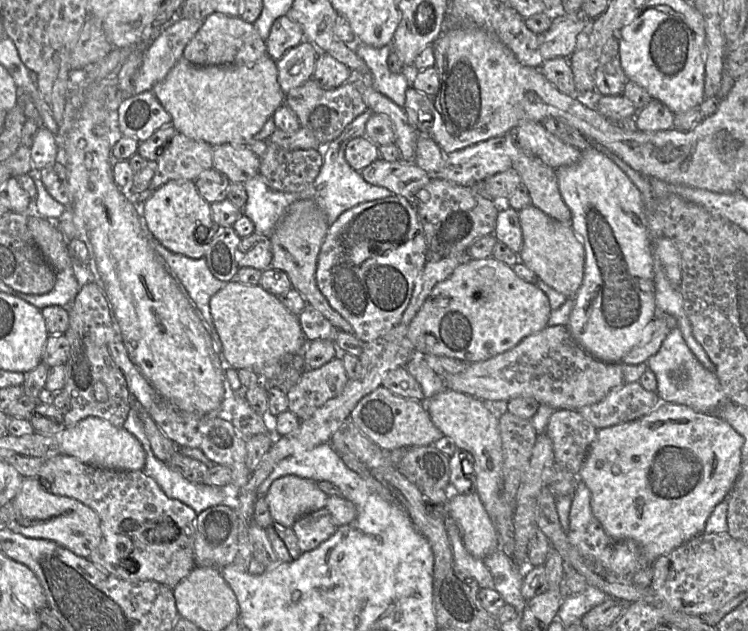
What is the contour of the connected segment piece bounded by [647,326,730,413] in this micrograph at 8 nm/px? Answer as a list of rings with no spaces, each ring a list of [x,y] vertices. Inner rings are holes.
[[[672,328],[656,354],[647,361],[657,379],[661,402],[682,404],[703,413],[715,413],[727,401],[715,372],[706,369],[686,344],[680,328]]]

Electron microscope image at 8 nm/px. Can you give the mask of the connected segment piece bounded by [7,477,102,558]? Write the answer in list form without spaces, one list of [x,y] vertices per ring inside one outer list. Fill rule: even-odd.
[[[25,477],[18,494],[12,500],[14,523],[7,528],[28,538],[53,541],[77,556],[89,558],[102,539],[100,518],[83,503],[48,492],[38,477]]]

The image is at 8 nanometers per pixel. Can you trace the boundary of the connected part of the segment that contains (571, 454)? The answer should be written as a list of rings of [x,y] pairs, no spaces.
[[[554,410],[545,433],[553,443],[555,463],[578,475],[598,429],[577,410]]]

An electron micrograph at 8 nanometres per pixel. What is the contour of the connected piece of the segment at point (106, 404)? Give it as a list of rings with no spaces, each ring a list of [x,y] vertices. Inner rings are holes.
[[[69,312],[69,327],[64,333],[70,343],[66,366],[64,390],[69,395],[69,408],[64,413],[64,426],[72,427],[80,420],[95,416],[107,420],[113,426],[121,428],[132,406],[132,396],[122,371],[113,361],[108,345],[97,345],[86,331],[80,317]],[[102,382],[107,388],[108,398],[99,402],[94,396],[94,385]]]

